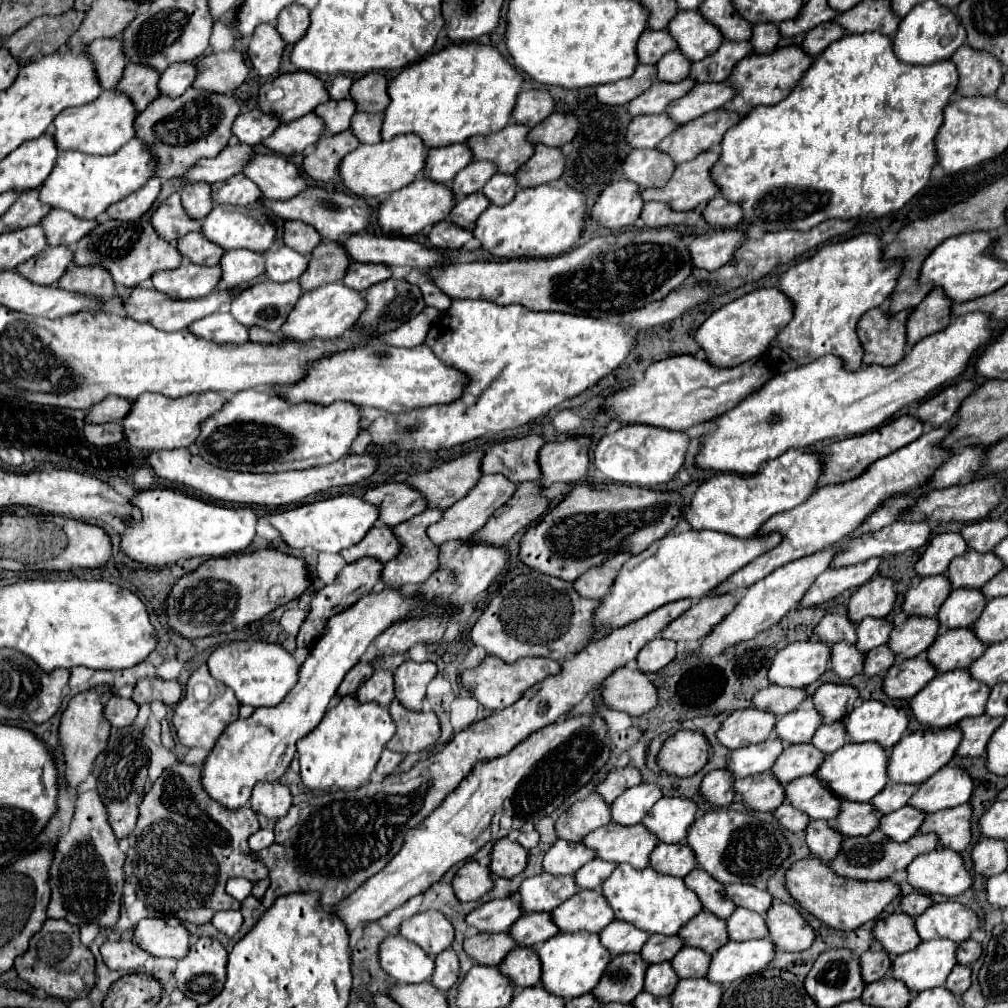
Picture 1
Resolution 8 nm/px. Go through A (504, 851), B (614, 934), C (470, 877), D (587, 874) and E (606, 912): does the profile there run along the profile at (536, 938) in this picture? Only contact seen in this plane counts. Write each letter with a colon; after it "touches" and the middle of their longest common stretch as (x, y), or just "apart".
A: apart
B: apart
C: apart
D: apart
E: touches (554, 921)

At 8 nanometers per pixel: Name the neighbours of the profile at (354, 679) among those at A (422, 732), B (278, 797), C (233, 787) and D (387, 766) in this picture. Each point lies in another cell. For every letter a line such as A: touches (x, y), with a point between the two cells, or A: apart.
A: apart
B: apart
C: touches (345, 675)
D: apart

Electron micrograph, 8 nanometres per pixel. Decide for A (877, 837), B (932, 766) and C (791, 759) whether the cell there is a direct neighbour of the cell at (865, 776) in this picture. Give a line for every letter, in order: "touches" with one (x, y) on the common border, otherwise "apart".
A: apart
B: touches (887, 766)
C: touches (820, 764)

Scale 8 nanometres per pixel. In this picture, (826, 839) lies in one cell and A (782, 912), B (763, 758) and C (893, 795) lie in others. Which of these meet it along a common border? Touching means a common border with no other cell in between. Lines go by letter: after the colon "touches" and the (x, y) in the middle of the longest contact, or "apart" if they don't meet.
A: apart
B: apart
C: apart

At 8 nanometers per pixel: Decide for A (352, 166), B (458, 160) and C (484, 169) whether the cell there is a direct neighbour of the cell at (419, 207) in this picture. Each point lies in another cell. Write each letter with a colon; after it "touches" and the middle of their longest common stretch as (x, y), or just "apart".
A: touches (401, 187)
B: touches (435, 180)
C: touches (453, 191)

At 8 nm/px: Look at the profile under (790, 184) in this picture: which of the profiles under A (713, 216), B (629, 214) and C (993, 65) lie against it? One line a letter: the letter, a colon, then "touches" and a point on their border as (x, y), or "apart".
A: touches (734, 203)
B: apart
C: touches (958, 73)

